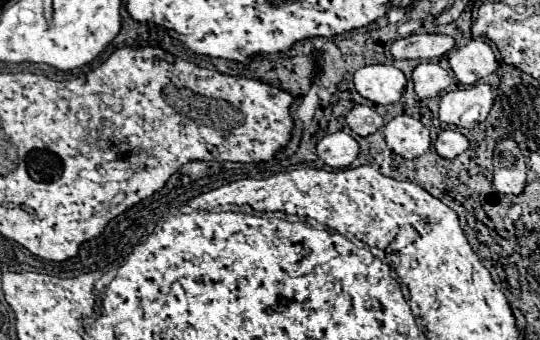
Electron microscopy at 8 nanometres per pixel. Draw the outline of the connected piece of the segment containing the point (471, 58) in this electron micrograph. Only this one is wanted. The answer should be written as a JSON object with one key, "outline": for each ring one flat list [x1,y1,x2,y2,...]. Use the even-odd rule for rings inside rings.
{"outline":[[471,40,467,46,449,52,449,64,457,80,465,86,493,74,497,70,497,60,491,46,483,40]]}

